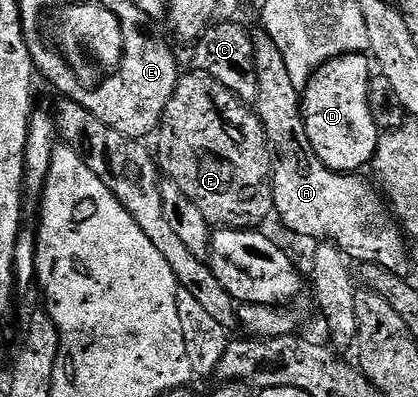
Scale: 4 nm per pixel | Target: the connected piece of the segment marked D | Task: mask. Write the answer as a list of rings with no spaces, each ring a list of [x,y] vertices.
[[[360,52],[357,54],[342,54],[339,58],[329,59],[329,61],[327,61],[324,66],[319,67],[313,77],[308,80],[307,89],[302,91],[301,101],[303,103],[303,119],[307,125],[307,135],[313,144],[313,152],[317,152],[317,156],[331,170],[337,170],[340,172],[362,171],[362,166],[365,165],[366,167],[368,163],[372,161],[372,158],[375,154],[375,149],[378,146],[378,140],[381,135],[381,127],[379,128],[378,124],[375,123],[375,114],[373,111],[371,111],[371,70],[373,74],[373,66],[366,53]]]

